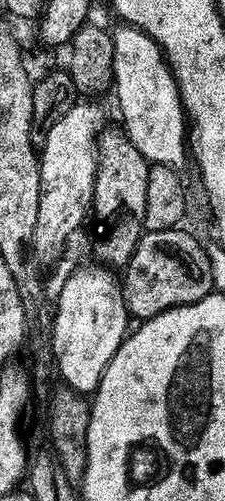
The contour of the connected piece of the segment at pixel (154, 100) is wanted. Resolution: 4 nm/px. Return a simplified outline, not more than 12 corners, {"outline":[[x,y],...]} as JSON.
{"outline":[[112,32],[121,127],[151,165],[182,170],[188,116],[162,47]]}

